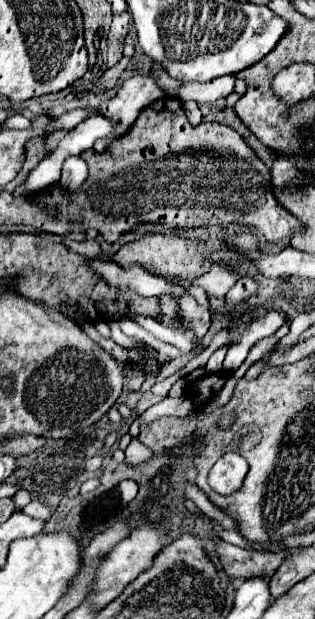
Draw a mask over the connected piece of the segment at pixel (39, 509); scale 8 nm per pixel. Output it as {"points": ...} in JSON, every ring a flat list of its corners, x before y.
{"points":[[32,500,22,512,24,512,24,514,30,514,32,518,38,518,38,520,48,520,50,514,52,514,52,508,50,508,50,504,46,504,46,502]]}

